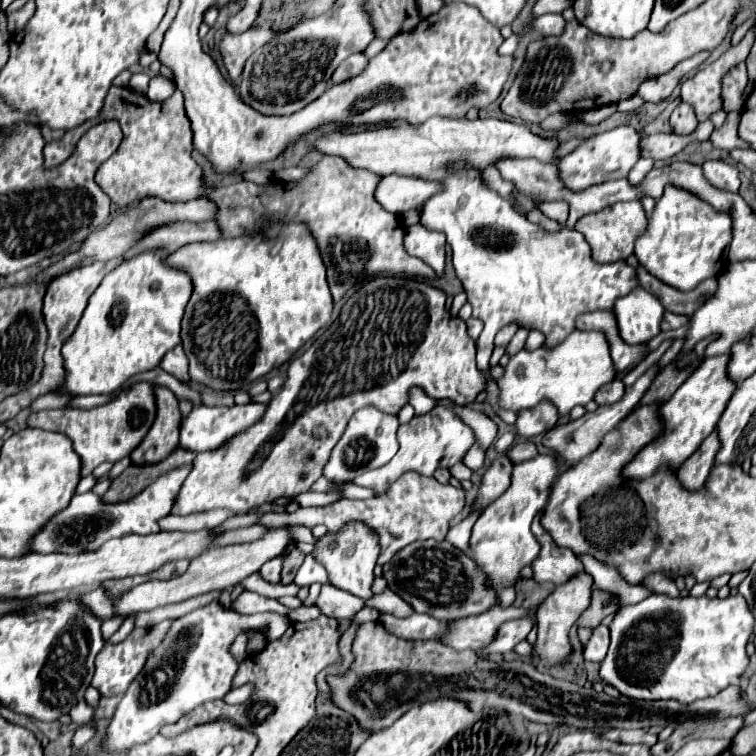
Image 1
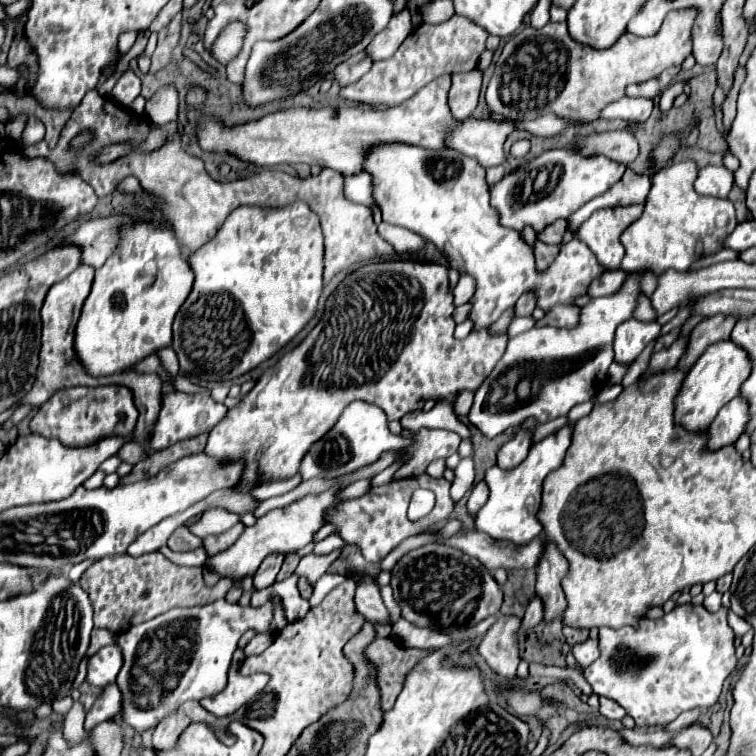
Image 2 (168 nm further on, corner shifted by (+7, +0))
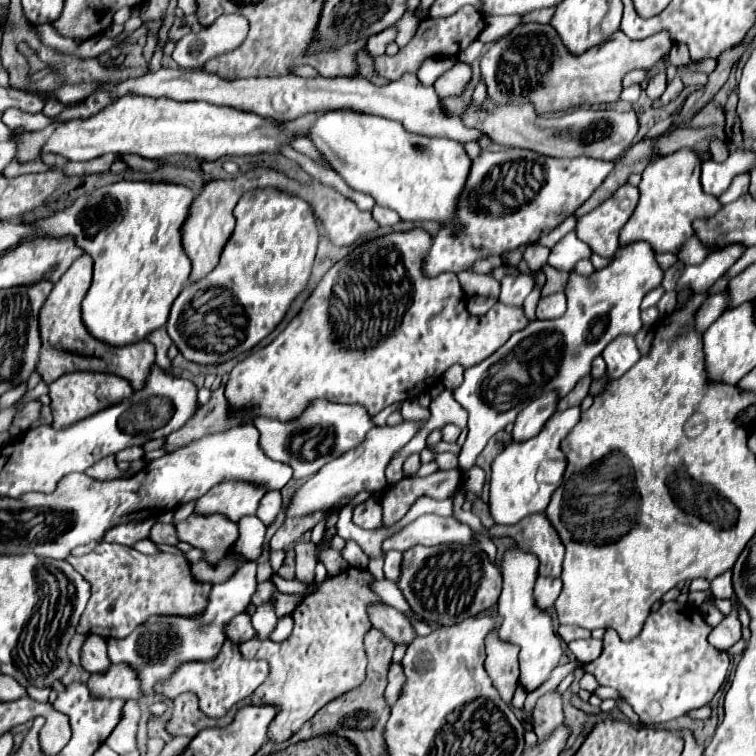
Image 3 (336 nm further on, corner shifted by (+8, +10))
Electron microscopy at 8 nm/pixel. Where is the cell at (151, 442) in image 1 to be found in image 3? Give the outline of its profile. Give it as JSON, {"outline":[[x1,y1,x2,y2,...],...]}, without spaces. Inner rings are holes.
{"outline":[[84,253,78,257,64,277,54,285,46,305,40,311,40,333,42,333,42,351,38,361,38,371,44,383,52,383,58,377,72,371,102,371,114,373,130,381,134,389,142,389,146,381,146,373,154,363,154,345,150,341,136,341,124,347,112,347,88,333,82,323,82,299,88,293,92,283,92,257]]}

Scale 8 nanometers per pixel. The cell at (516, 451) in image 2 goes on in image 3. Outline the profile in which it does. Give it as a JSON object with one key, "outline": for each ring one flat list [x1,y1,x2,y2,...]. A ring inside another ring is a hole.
{"outline":[[556,391,544,393,544,397,538,397,526,409,522,409,522,413,514,421,514,431,512,431,514,441,532,439,556,411,558,399,560,397]]}

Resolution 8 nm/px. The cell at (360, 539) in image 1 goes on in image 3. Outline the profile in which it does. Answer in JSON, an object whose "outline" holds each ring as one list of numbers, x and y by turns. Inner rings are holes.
{"outline":[[372,605,370,611,370,621,372,625,382,631,394,645,410,645,412,639,416,637,414,627,410,625,410,621,396,611,390,605]]}

